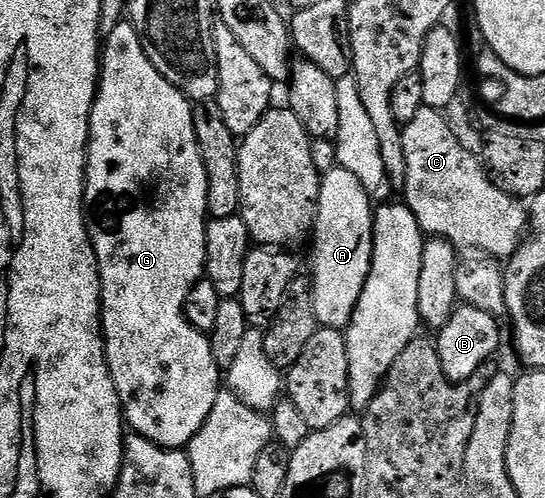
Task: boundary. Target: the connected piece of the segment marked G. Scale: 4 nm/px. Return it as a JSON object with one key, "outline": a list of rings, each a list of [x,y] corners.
{"outline":[[[119,22],[113,30],[105,33],[104,43],[100,48],[100,79],[98,95],[94,98],[90,115],[90,146],[86,150],[86,226],[90,230],[90,241],[98,259],[100,282],[102,283],[102,338],[106,342],[106,361],[112,382],[116,386],[116,394],[122,403],[122,415],[125,423],[130,424],[137,435],[162,448],[185,449],[190,440],[204,426],[208,414],[212,414],[212,406],[216,406],[216,398],[220,391],[220,370],[216,366],[216,358],[212,358],[212,346],[209,335],[196,330],[186,317],[186,299],[199,280],[203,279],[206,270],[206,226],[208,217],[208,178],[204,170],[204,162],[200,158],[200,146],[196,142],[194,129],[194,110],[191,101],[184,93],[176,90],[152,62],[148,62],[148,54],[144,54],[144,46],[140,46],[140,38],[133,24]]]}

